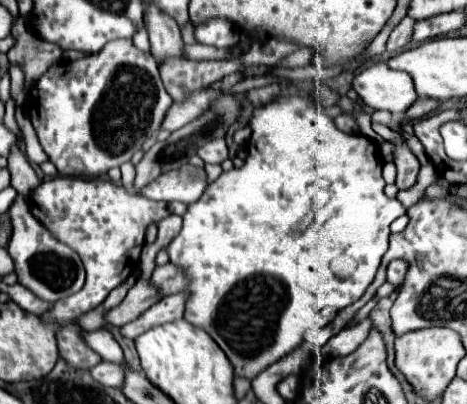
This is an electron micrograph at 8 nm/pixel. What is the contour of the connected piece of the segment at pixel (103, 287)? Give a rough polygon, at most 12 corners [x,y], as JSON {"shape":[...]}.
{"shape":[[56,177],[30,211],[86,265],[44,319],[60,357],[102,359],[72,321],[138,269],[146,227],[186,205],[106,179]]}

